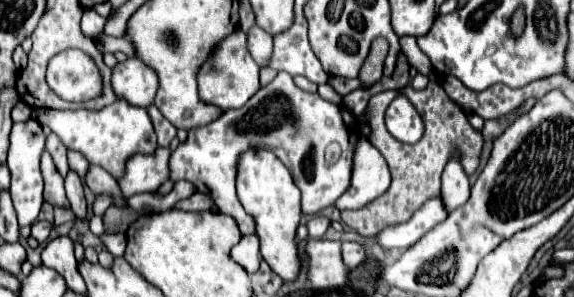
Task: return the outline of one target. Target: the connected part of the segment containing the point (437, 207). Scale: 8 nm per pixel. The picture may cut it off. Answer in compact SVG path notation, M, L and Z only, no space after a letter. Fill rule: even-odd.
M435 196L429 198L407 224L395 226L395 228L385 228L379 236L377 242L385 248L385 250L393 250L393 248L401 248L407 250L411 248L415 242L419 242L431 228L435 228L439 222L443 222L449 216L447 208L443 206L443 198Z

